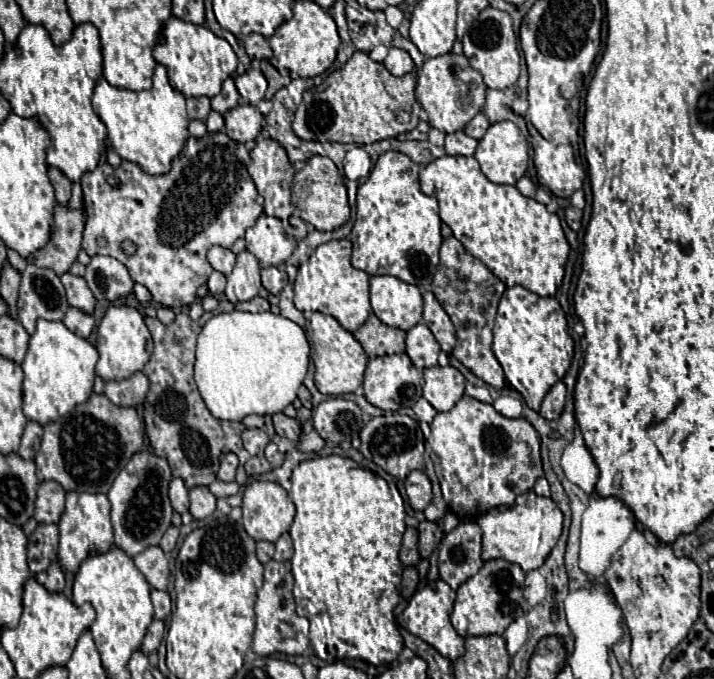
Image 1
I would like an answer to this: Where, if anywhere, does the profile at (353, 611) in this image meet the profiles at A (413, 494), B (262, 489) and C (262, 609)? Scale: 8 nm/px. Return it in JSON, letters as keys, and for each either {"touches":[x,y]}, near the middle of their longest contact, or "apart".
{"A":{"touches":[409,504]},"B":{"touches":[293,517]},"C":{"touches":[294,598]}}

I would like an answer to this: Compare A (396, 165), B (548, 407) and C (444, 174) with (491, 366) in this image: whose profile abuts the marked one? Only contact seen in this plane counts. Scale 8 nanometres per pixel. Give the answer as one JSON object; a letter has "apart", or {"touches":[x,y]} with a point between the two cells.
{"A":{"touches":[437,265]},"B":"apart","C":{"touches":[480,260]}}

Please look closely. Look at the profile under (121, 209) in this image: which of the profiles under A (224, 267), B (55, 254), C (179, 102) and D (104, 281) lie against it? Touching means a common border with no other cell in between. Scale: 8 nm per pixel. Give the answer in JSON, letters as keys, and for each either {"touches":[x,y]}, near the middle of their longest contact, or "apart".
{"A":{"touches":[210,248]},"B":{"touches":[84,227]},"C":{"touches":[156,174]},"D":{"touches":[119,262]}}

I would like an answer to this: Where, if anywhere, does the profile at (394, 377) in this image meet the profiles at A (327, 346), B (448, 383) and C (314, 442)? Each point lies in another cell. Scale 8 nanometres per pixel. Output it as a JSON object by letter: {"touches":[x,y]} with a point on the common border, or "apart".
{"A":{"touches":[364,371]},"B":{"touches":[422,384]},"C":"apart"}

